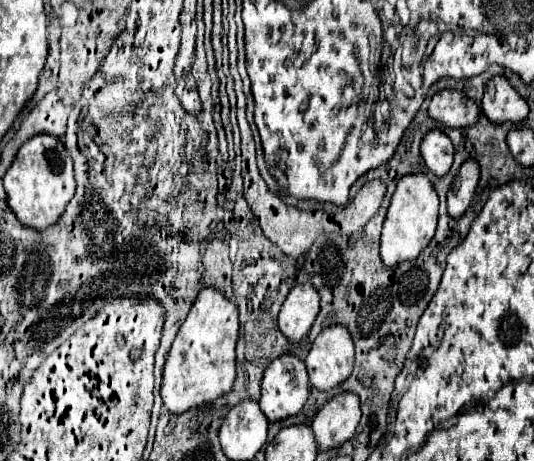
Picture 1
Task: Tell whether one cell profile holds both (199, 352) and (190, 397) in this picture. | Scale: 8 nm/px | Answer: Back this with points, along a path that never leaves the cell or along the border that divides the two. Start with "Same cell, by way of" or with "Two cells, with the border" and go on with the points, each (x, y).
Same cell, by way of (197, 387)

